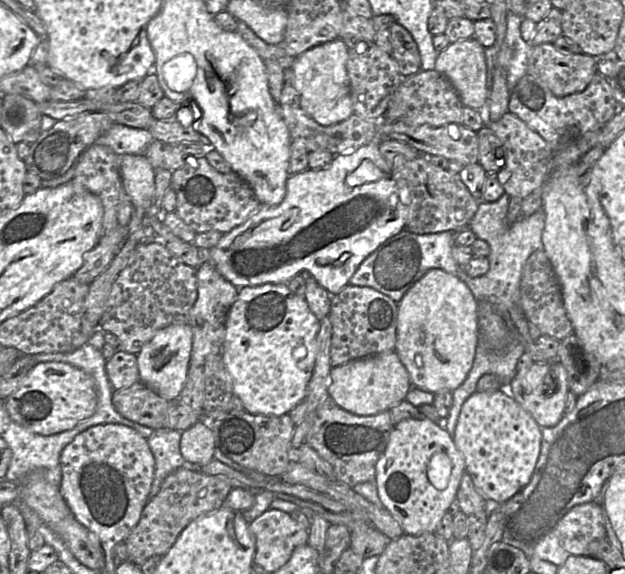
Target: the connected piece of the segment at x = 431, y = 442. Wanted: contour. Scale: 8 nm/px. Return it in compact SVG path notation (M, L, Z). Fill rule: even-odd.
M425 416L399 421L376 463L375 481L384 507L400 523L404 533L436 533L465 472L465 461L448 431Z

